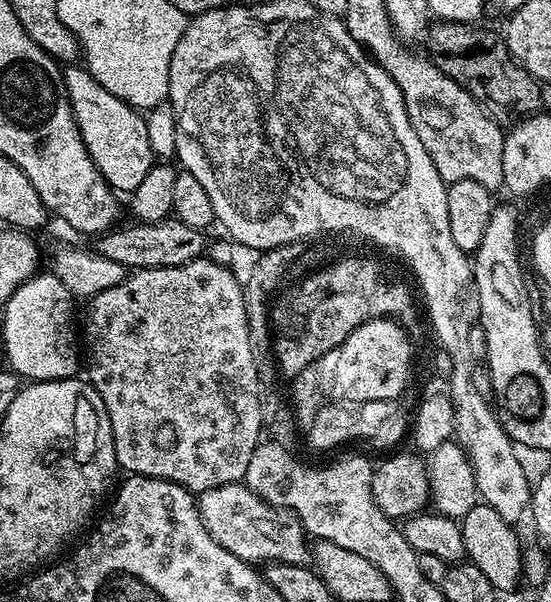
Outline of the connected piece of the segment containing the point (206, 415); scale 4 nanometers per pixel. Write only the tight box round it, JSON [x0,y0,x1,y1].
[82,256,264,495]

